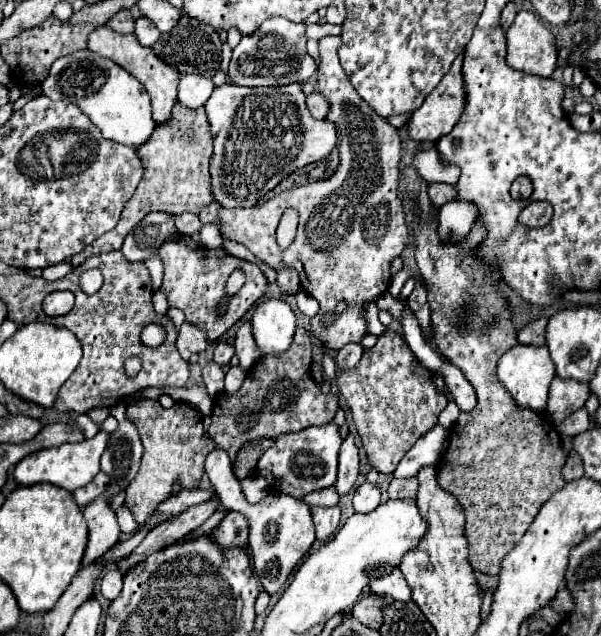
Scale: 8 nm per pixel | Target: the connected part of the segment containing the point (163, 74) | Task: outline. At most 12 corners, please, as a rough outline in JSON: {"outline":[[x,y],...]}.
{"outline":[[107,26],[87,48],[117,62],[149,92],[157,124],[171,120],[179,72],[133,34]]}

